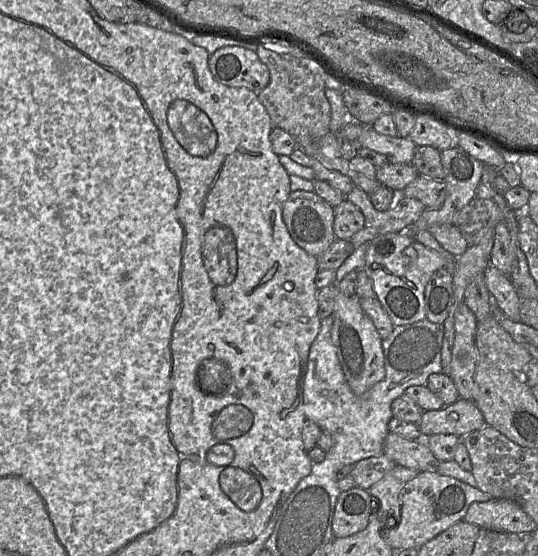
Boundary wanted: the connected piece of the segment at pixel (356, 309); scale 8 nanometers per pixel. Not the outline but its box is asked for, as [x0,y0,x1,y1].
[332,291,385,395]

